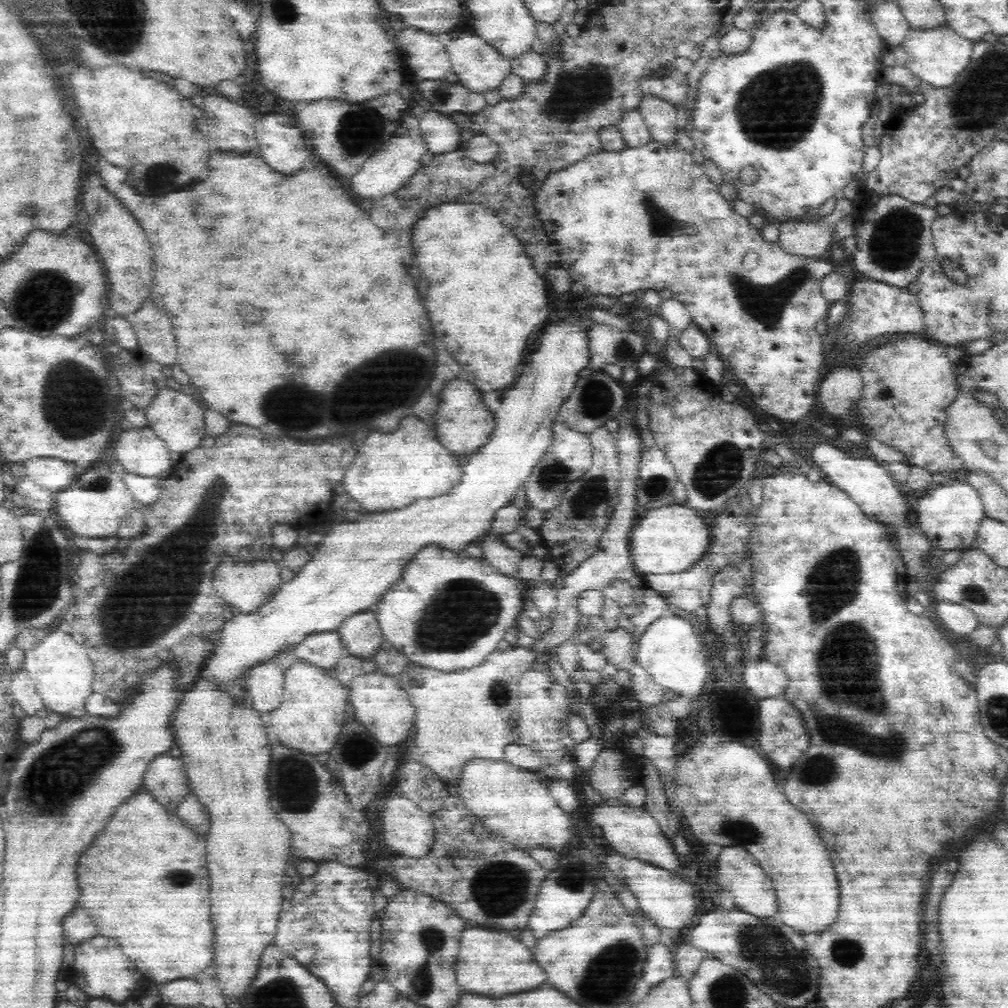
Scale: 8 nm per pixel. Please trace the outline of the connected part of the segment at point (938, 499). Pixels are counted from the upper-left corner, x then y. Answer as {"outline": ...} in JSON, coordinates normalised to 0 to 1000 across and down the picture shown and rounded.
{"outline":[[[952,471],[941,472],[938,478],[921,485],[920,490],[911,495],[909,507],[912,519],[924,532],[925,539],[938,547],[965,544],[969,524],[980,514],[972,487]]]}

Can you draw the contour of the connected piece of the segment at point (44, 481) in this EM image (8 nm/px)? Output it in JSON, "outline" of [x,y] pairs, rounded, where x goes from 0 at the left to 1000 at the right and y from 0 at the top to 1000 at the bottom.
{"outline":[[[38,452],[32,454],[23,461],[28,466],[28,472],[42,480],[46,486],[63,486],[73,478],[73,466],[77,462],[71,462],[69,458],[58,454]]]}

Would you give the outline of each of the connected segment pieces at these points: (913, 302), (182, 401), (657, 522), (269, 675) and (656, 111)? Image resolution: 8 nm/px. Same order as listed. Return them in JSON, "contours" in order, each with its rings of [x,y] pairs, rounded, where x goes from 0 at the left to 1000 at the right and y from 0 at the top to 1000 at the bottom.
{"contours":[[[[861,276],[860,279],[853,279],[847,286],[843,286],[840,298],[843,308],[839,313],[843,313],[843,317],[834,317],[831,321],[832,329],[835,329],[831,334],[831,343],[837,345],[836,353],[842,353],[841,347],[851,347],[851,343],[867,331],[881,331],[881,329],[911,331],[911,327],[915,327],[918,320],[917,307],[911,293],[903,291],[900,286],[886,285],[884,282]]],[[[166,382],[161,383],[155,387],[154,393],[142,409],[146,416],[146,423],[158,437],[163,438],[174,455],[200,441],[200,436],[204,433],[204,414],[202,414],[200,399],[192,397],[190,391]]],[[[665,500],[642,504],[624,528],[624,551],[627,562],[635,570],[663,569],[681,565],[700,547],[703,538],[702,525],[696,511],[682,500]]],[[[269,655],[266,658],[255,659],[243,676],[246,690],[252,696],[252,702],[266,708],[278,700],[281,691],[281,664]]],[[[652,95],[639,98],[635,103],[646,135],[653,139],[669,139],[672,133],[671,104]]]]}

